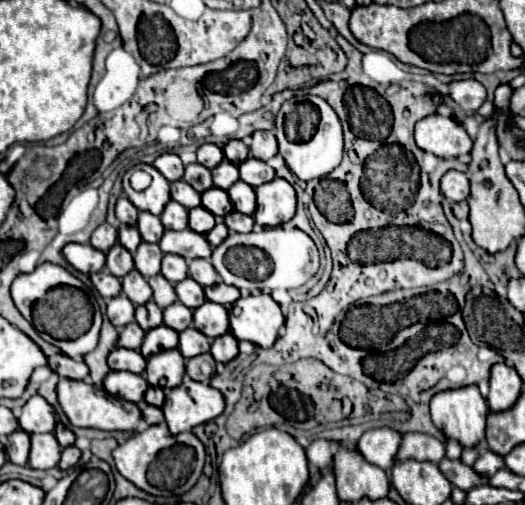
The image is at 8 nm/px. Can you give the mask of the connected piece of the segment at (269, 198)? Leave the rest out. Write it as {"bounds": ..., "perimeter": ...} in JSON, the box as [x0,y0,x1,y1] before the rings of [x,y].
{"bounds":[254,179,296,227],"perimeter":[[[272,179],[256,189],[258,205],[254,221],[262,227],[278,227],[296,213],[296,191],[286,179]]]}

